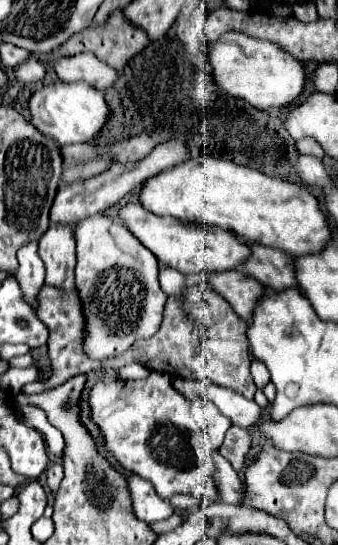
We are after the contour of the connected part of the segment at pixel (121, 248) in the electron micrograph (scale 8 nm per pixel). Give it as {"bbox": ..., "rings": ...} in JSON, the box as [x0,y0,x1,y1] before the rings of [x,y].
{"bbox":[73,215,167,361],"rings":[[[93,215],[79,221],[73,233],[77,243],[75,281],[85,315],[83,351],[91,359],[105,361],[121,355],[135,341],[147,339],[159,331],[167,295],[159,287],[159,263],[155,255],[151,255],[151,251],[147,251],[121,223],[115,223],[107,215]]]}

